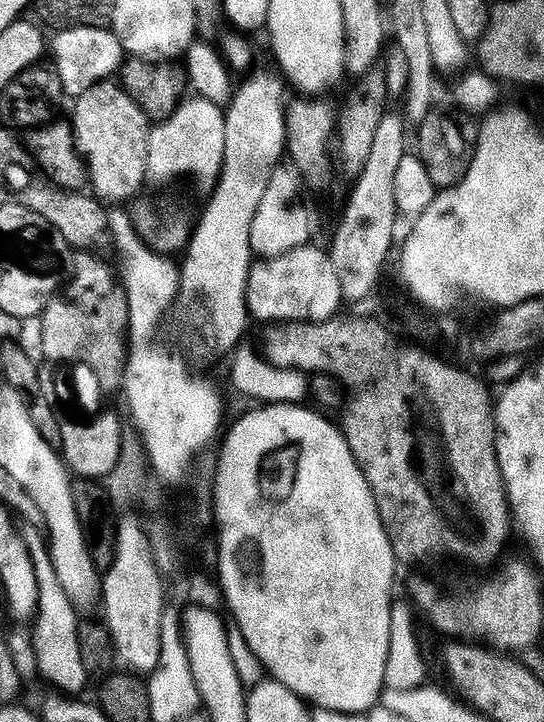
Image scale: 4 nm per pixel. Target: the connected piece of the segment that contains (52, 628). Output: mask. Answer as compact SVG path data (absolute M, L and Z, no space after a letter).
M39 531L23 537L28 562L32 565L32 577L36 580L36 614L32 628L32 652L36 655L36 668L44 680L53 684L60 694L80 694L84 683L90 680L88 671L82 666L78 655L78 617L72 609L73 597L66 594L63 585L58 582L58 574L52 565L45 537Z

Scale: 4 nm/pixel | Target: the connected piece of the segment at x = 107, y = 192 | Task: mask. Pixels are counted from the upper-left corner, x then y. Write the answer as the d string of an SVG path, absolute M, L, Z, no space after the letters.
M112 78L94 82L94 86L82 90L82 94L75 97L73 104L76 105L72 108L70 119L74 130L74 142L84 160L84 165L88 167L87 183L90 188L92 186L91 191L94 193L95 199L105 205L116 204L119 200L126 199L131 192L138 191L140 183L146 180L150 117L128 97L120 83Z

